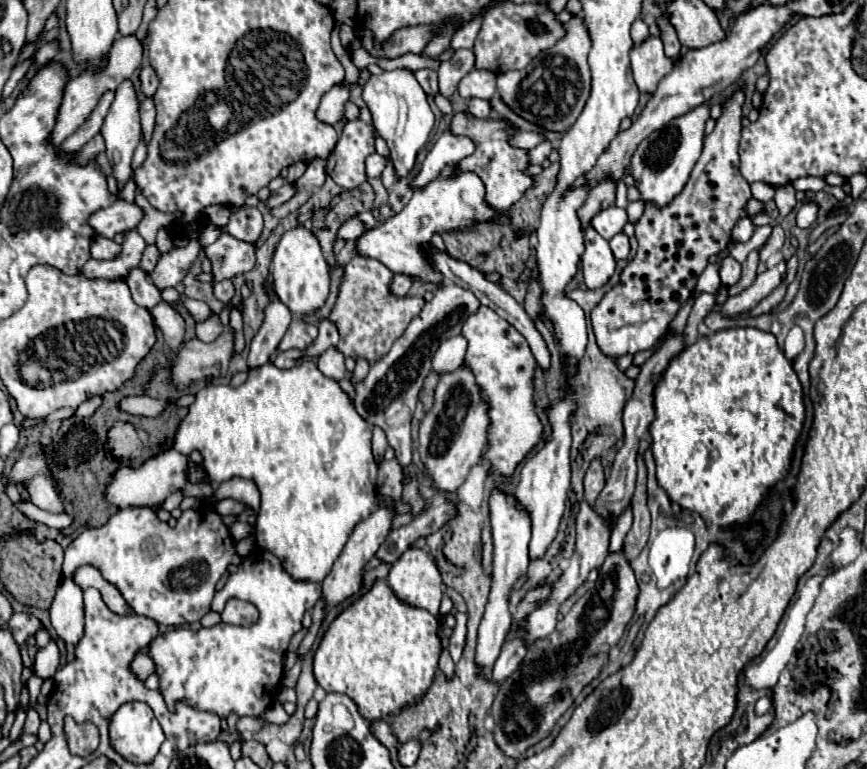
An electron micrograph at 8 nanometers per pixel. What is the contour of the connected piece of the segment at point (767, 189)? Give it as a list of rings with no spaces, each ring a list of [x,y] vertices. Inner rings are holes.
[[[752,183],[752,195],[758,199],[758,201],[770,201],[774,197],[774,187],[766,185],[766,183]]]

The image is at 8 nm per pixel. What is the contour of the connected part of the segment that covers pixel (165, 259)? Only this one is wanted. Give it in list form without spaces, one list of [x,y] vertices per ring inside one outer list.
[[[192,239],[186,247],[174,247],[170,253],[162,255],[154,271],[150,273],[150,283],[162,291],[168,287],[176,287],[182,283],[186,273],[190,271],[192,263],[200,253],[200,243]]]

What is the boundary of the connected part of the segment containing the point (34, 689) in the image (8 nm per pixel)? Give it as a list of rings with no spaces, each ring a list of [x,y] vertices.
[[[36,675],[30,676],[29,681],[28,681],[28,689],[30,693],[30,705],[31,706],[36,705],[36,700],[39,695],[43,682],[44,680],[39,678]]]

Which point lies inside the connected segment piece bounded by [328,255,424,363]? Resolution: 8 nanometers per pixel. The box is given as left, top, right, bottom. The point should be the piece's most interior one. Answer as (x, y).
(369, 319)

